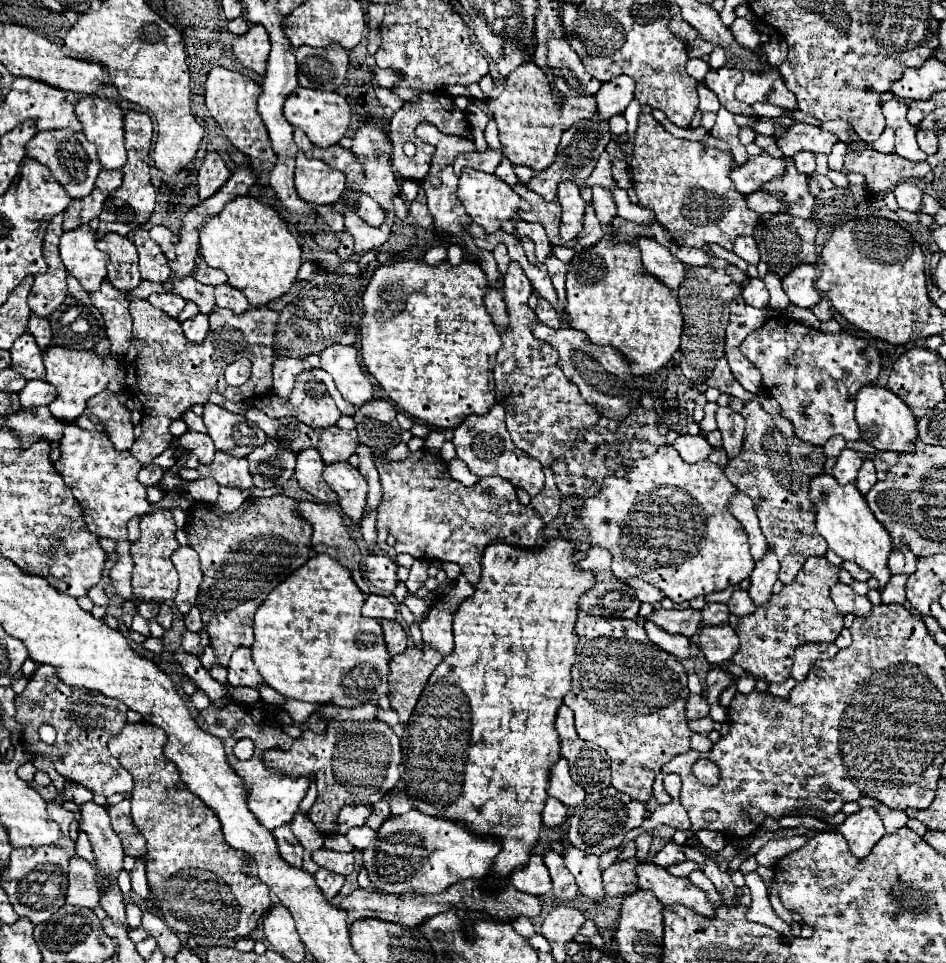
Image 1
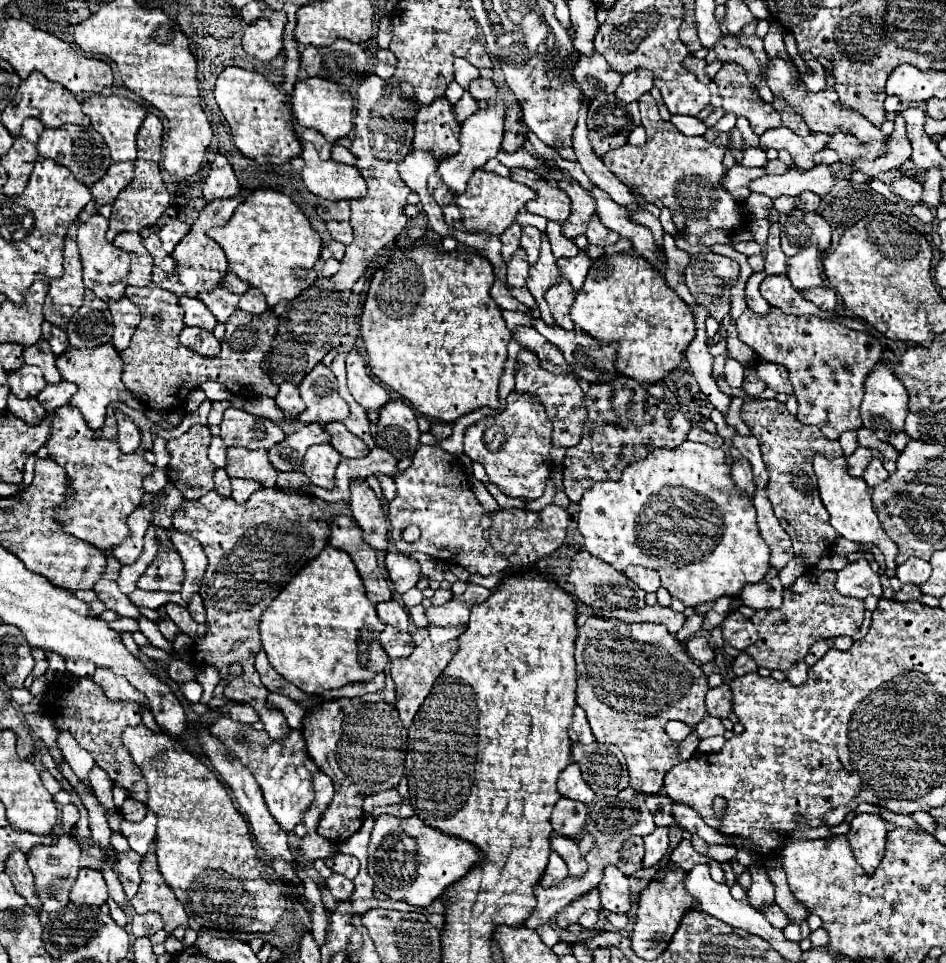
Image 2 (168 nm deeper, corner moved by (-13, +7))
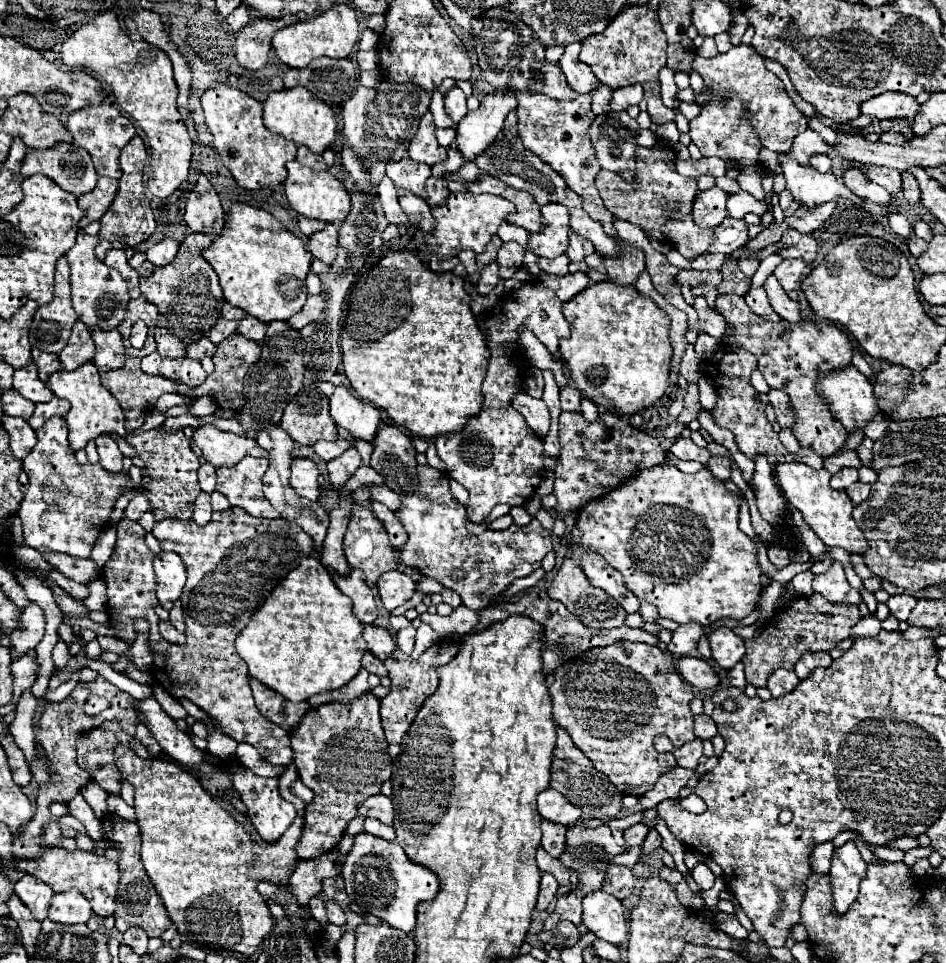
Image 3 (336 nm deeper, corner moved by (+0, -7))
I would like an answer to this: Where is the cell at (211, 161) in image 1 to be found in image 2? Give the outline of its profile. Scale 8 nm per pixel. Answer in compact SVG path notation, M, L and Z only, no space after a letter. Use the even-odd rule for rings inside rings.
M216 155L210 173L204 181L204 199L214 201L214 199L222 199L222 197L236 197L236 193L240 193L242 187L234 175L232 165L228 163L226 155Z

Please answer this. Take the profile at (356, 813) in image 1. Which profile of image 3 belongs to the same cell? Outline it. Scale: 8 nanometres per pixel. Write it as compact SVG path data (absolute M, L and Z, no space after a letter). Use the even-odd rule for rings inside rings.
M377 793L373 797L369 797L361 807L359 807L359 815L365 817L373 817L379 819L385 825L393 825L393 803L387 795Z

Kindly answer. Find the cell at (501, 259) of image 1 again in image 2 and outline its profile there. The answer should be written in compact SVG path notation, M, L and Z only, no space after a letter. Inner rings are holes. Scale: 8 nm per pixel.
M516 221L500 235L504 261L510 261L512 253L516 253L516 249L520 249L520 237L522 237L522 227L520 227Z

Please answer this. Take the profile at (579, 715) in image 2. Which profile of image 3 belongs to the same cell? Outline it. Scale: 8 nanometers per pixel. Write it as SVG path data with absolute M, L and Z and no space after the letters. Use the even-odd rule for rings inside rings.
M557 727L557 741L555 741L555 751L553 751L555 757L559 759L565 759L565 761L573 761L577 765L583 765L583 767L593 767L593 763L573 745L571 737L567 735L565 729Z

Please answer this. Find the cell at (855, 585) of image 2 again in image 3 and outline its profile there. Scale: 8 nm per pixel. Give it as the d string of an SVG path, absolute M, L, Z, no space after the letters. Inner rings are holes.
M833 561L829 571L821 573L821 575L815 575L813 593L821 593L831 603L853 603L853 605L861 603L859 591L855 591L847 583L843 565L839 561Z

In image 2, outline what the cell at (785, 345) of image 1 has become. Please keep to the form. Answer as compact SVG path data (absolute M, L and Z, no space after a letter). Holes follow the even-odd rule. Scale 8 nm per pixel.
M776 307L764 317L746 309L736 321L736 329L740 341L750 345L760 357L788 369L794 397L798 399L798 421L816 425L828 439L838 439L840 433L862 427L860 403L864 381L882 359L882 345L878 339L862 331L846 329L832 319L786 315Z

